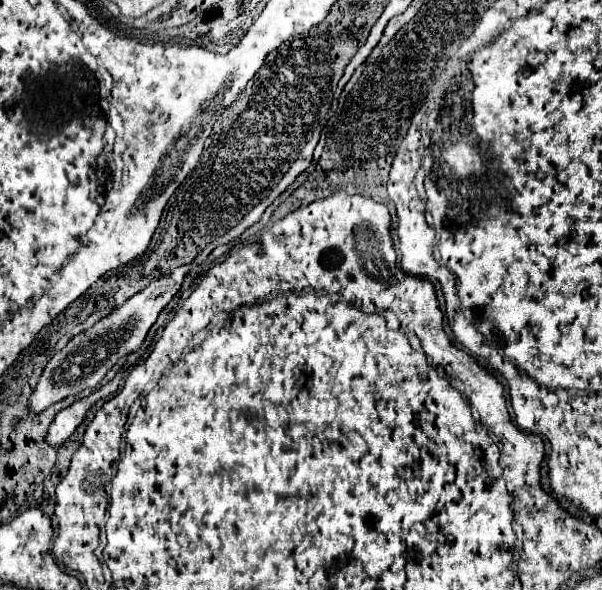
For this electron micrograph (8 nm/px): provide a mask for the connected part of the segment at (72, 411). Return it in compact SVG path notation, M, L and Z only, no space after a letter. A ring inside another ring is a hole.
M122 367L110 383L106 383L104 387L100 387L100 389L94 391L92 395L88 395L88 397L76 401L76 403L70 405L68 409L62 409L62 411L54 417L54 421L50 423L50 427L48 427L46 443L48 443L50 447L60 447L60 445L64 445L64 443L70 439L70 435L76 431L76 427L86 419L86 413L92 409L92 405L96 405L100 399L106 399L108 395L112 395L112 393L118 391L118 387L120 387L120 383L122 383L124 371L126 371L126 367Z

